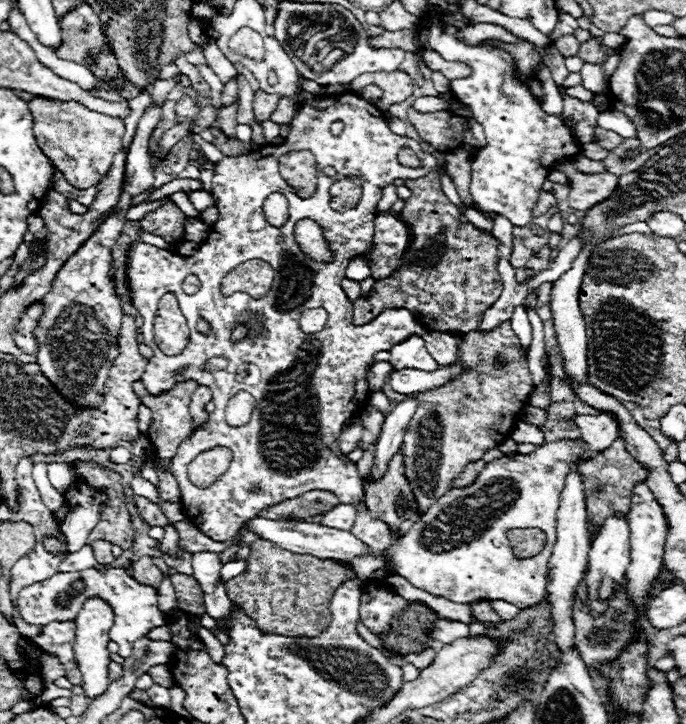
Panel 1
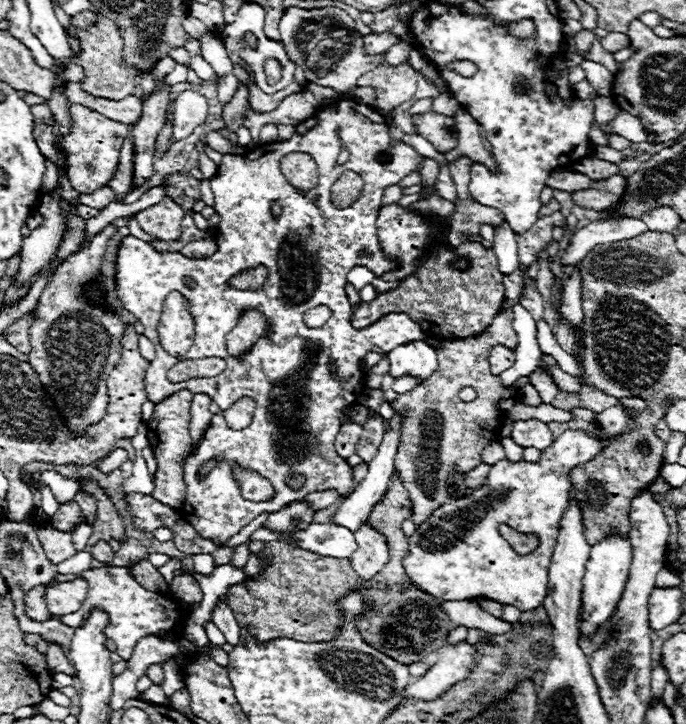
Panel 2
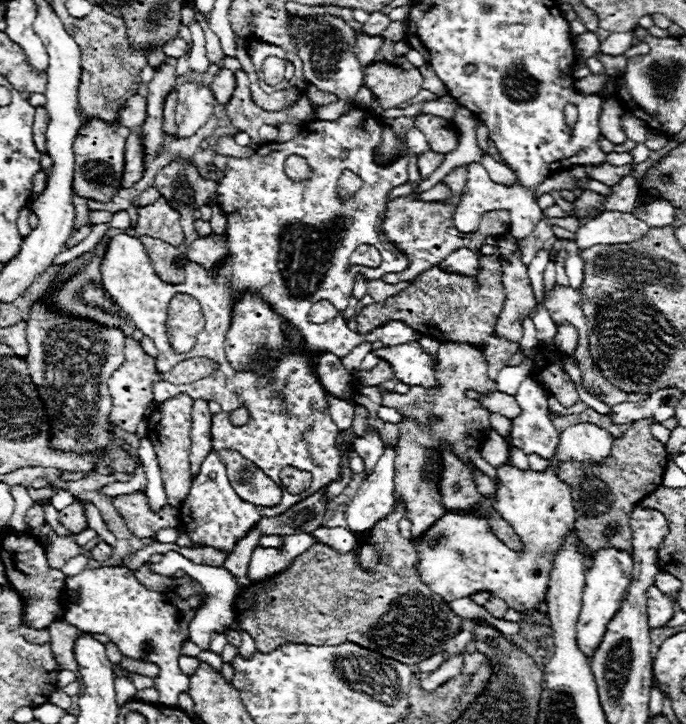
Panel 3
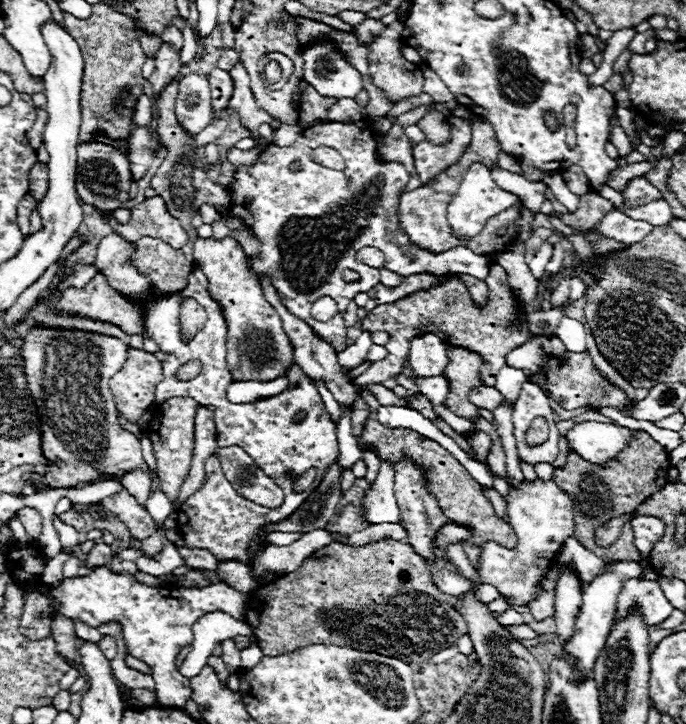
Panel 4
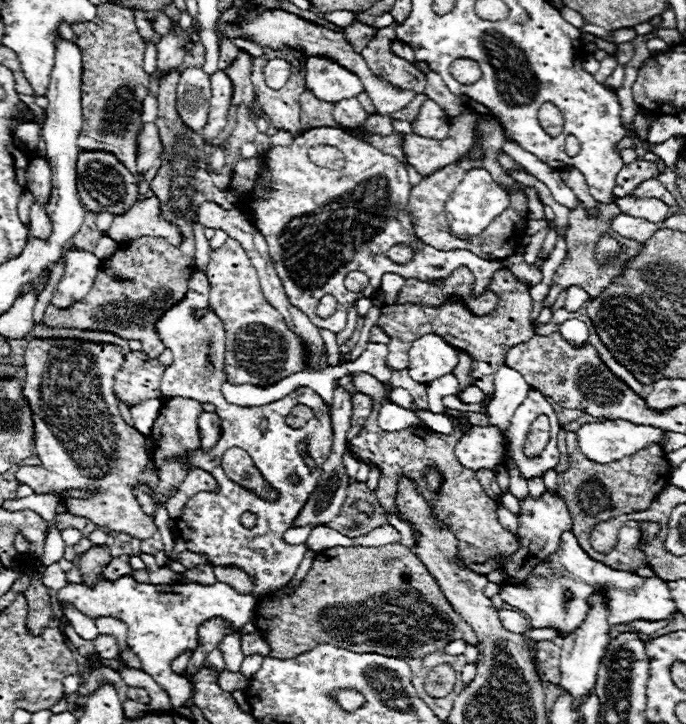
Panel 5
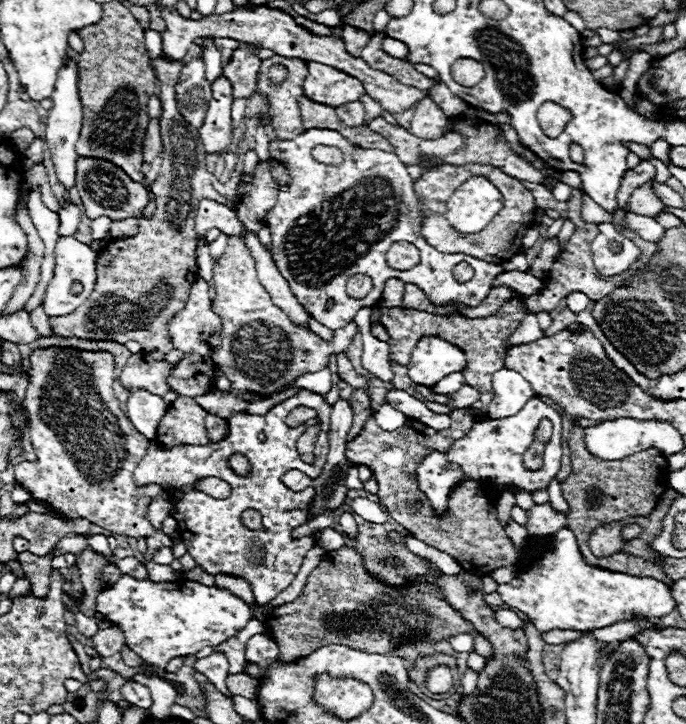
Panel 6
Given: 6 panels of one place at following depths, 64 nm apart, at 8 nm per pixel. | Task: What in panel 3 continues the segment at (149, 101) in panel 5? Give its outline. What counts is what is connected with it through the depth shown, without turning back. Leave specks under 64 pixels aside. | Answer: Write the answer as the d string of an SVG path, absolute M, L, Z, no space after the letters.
M136 94L120 110L120 122L126 128L140 128L146 120L146 96Z

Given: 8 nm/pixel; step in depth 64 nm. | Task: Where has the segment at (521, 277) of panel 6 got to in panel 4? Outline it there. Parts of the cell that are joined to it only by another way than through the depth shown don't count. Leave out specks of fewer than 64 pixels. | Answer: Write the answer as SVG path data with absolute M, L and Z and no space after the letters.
M490 264L490 274L486 278L486 286L490 290L488 292L490 304L486 308L478 308L472 302L464 284L456 278L450 278L446 284L442 284L438 288L430 288L428 292L418 292L418 294L412 294L410 298L404 298L404 300L398 300L392 304L384 304L384 306L376 306L372 314L366 314L362 326L370 332L382 330L382 332L390 334L390 356L384 358L382 362L370 366L364 374L360 374L354 380L354 384L368 384L368 382L382 384L384 380L394 378L396 374L402 372L402 364L406 360L412 338L422 336L422 334L436 334L446 344L462 346L462 348L476 352L484 360L482 370L480 370L480 378L482 378L484 386L494 386L498 370L506 364L506 360L504 360L506 354L510 350L522 346L526 340L530 340L532 330L528 326L524 326L522 330L516 330L510 326L518 318L518 298L516 298L514 290L508 286L508 274L502 266Z

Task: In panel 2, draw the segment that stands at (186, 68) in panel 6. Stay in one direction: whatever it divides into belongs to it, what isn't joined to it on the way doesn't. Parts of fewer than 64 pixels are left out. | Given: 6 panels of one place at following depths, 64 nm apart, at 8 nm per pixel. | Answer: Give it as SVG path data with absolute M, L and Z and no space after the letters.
M184 90L174 104L172 140L182 140L190 136L196 126L206 122L206 116L208 116L208 100L194 90Z

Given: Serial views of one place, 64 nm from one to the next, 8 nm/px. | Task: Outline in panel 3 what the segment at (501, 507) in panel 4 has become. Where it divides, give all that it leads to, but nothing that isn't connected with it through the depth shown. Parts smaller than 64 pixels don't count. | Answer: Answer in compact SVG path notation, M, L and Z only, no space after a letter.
M476 474L476 476L474 476L474 482L478 484L478 490L480 490L484 496L488 496L488 498L494 500L494 496L496 496L496 486L490 482L490 478L488 478L486 474Z

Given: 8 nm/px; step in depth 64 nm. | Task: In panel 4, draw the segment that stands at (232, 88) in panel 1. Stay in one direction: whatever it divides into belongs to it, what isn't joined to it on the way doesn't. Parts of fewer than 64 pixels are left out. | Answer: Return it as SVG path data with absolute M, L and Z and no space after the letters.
M212 70L210 72L210 90L214 94L214 118L218 118L218 114L222 110L228 108L228 102L232 98L232 78L226 70Z

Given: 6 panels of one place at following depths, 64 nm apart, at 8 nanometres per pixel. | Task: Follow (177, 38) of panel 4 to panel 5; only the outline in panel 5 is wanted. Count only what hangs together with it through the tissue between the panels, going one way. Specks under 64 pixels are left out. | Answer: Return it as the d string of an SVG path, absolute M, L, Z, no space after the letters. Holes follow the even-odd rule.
M156 12L156 16L154 16L154 24L152 24L152 30L154 32L158 32L160 36L162 34L168 34L170 32L170 18L164 14L164 12ZM162 30L166 30L166 32L162 32Z

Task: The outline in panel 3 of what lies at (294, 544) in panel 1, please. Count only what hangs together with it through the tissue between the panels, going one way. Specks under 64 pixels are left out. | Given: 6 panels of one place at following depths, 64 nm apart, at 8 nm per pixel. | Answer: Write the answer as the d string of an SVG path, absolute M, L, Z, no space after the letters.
M318 528L312 532L314 536L320 538L322 544L328 544L340 552L350 552L356 548L356 538L352 532L344 530L344 528Z

